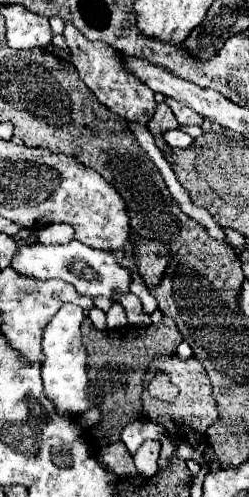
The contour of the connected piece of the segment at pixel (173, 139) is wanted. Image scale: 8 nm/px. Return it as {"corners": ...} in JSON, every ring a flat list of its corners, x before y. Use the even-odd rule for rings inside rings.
{"corners":[[175,129,175,131,167,131,165,135,165,141,171,145,171,147,181,147,181,149,187,149,189,145,193,145,193,137,183,133,181,129]]}

